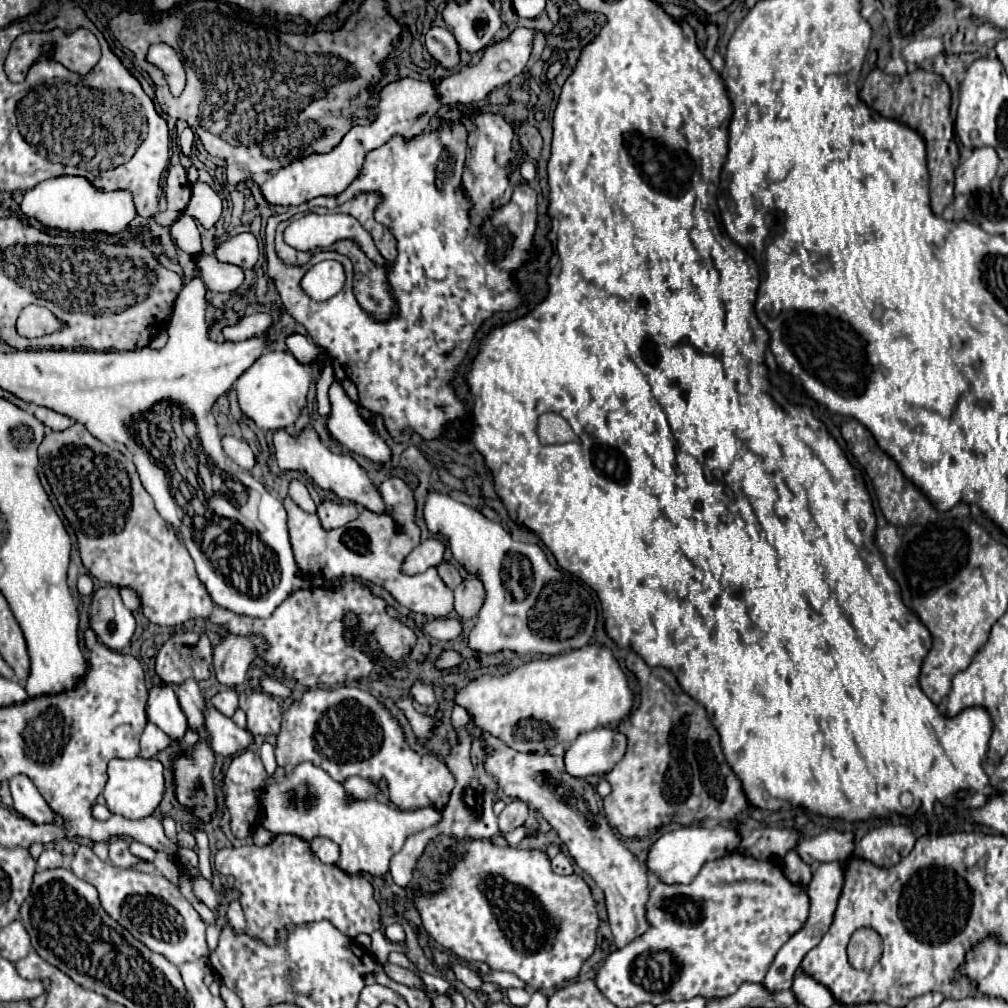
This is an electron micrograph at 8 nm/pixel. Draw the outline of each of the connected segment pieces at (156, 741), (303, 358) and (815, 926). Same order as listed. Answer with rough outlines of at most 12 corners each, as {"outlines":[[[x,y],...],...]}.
{"outlines":[[[147,730],[141,736],[141,756],[153,758],[175,746],[163,730]],[[301,334],[287,338],[289,352],[299,362],[317,360],[323,354],[309,338]],[[845,862],[822,863],[807,886],[807,924],[775,956],[763,986],[789,990],[809,950],[829,930]]]}

